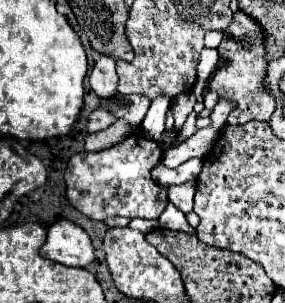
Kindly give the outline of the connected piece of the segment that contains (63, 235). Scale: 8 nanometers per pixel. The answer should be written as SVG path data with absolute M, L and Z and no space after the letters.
M57 220L49 228L47 240L39 252L43 258L65 266L85 268L95 260L95 250L89 234L69 220Z

